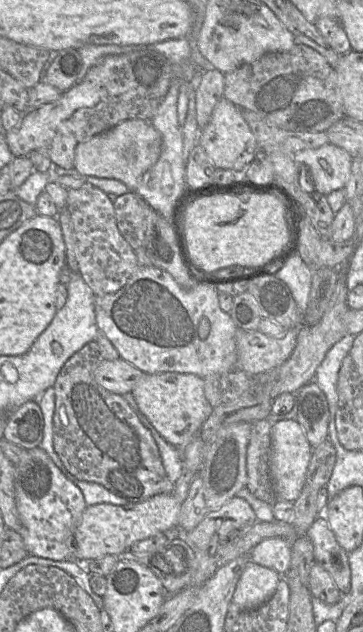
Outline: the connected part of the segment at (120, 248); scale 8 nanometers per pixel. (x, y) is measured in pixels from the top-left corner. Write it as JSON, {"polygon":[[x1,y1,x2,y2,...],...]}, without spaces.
{"polygon":[[85,182,79,189,68,189,67,209,73,224,75,254,83,280,95,296,119,291,139,263,133,248,118,230,113,200,107,193]]}

